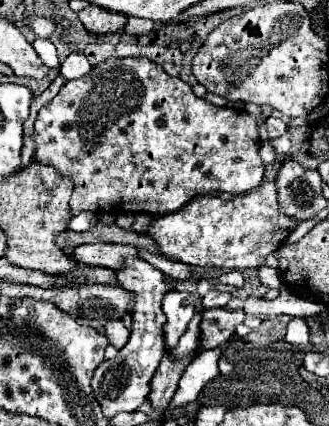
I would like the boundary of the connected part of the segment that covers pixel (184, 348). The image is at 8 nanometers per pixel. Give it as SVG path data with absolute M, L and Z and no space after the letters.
M195 314L187 332L183 334L183 338L175 346L175 350L171 350L171 354L175 358L191 358L197 352L197 348L199 348L199 322L201 322L201 314Z

